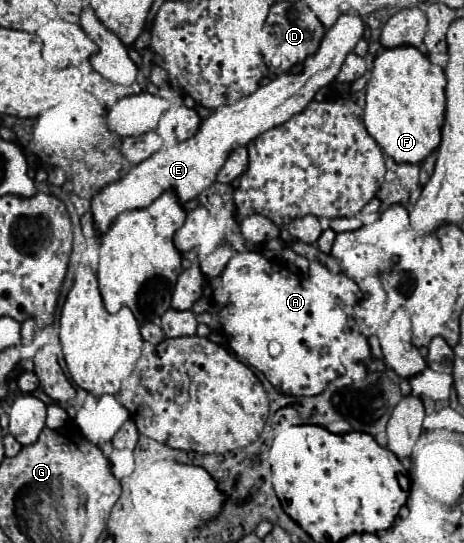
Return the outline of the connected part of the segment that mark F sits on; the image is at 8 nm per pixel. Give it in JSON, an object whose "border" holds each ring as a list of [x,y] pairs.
{"border":[[[415,47],[383,49],[377,55],[365,91],[363,121],[367,133],[395,163],[421,165],[439,147],[445,121],[445,83],[443,69],[429,63]]]}

